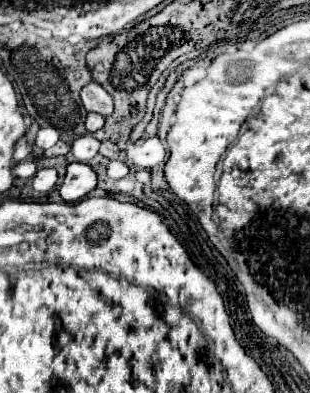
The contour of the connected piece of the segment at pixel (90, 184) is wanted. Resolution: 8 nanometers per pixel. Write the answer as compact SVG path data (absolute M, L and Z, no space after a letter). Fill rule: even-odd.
M69 163L59 193L63 201L75 203L97 187L97 173L85 163Z

